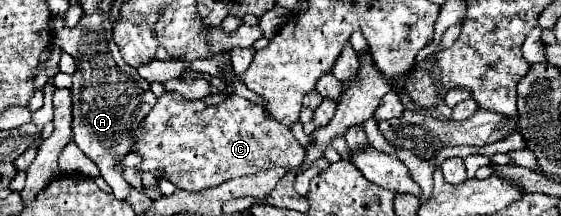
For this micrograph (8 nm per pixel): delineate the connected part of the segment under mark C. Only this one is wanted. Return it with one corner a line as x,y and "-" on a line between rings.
164,92
156,100
150,114
134,130
134,142
130,152
142,158
142,164
136,168
140,174
152,172
156,178
164,176
176,188
182,188
188,192
200,192
206,188
214,188
230,178
256,174
258,170
266,170
274,166
298,168
298,164
302,164
304,160
306,150
284,124
270,118
262,106
246,98
230,96
222,104
208,106
204,100
186,100
178,92

